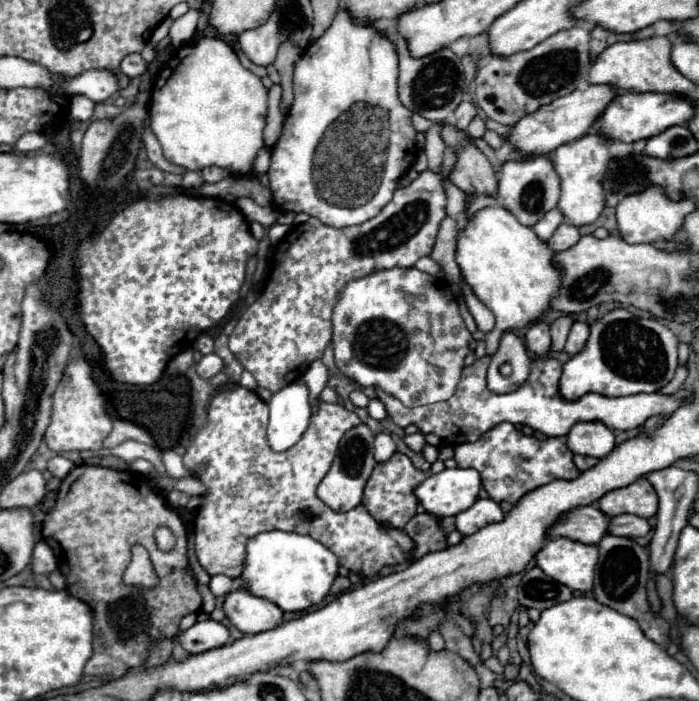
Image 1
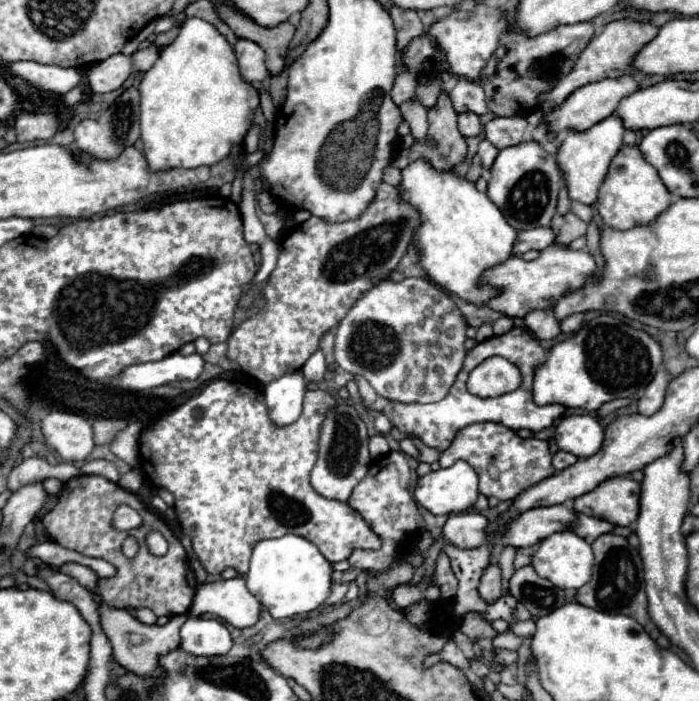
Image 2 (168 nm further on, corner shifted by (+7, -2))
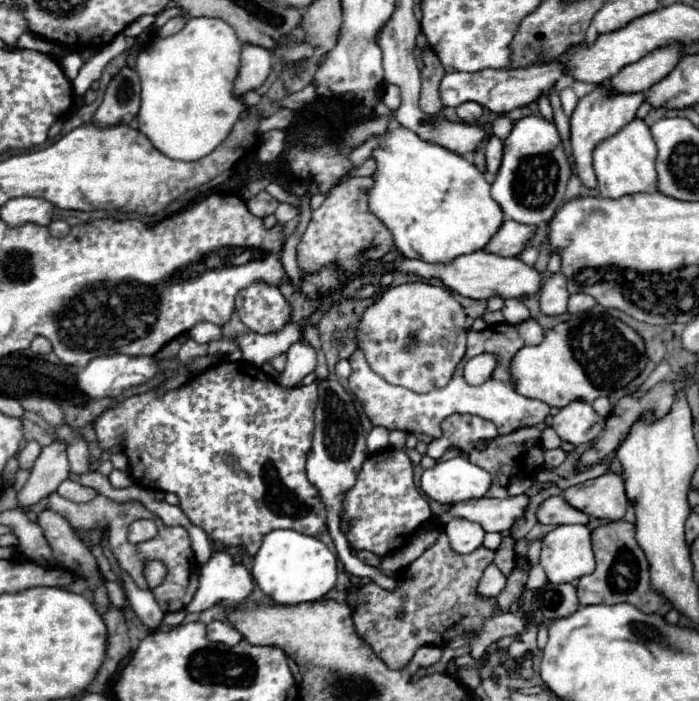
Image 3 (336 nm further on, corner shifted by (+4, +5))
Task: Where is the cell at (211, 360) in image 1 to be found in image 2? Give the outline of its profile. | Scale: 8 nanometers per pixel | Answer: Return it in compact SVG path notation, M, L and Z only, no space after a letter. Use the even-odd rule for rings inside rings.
M172 353L156 363L142 363L128 367L124 375L112 379L112 385L128 391L146 391L174 381L194 381L204 371L202 363L204 363L202 355L198 353L186 357L180 353Z

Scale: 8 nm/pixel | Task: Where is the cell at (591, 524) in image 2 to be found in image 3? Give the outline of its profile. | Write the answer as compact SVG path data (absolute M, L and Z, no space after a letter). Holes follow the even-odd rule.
M551 496L539 506L537 520L541 524L553 524L553 526L559 526L559 524L587 524L589 516L571 508L561 496Z

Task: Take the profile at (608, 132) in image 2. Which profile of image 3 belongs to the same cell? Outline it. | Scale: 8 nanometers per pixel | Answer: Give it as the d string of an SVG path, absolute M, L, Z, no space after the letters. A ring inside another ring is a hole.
M597 84L587 96L583 96L579 100L579 104L571 116L571 148L573 148L577 174L587 188L597 186L597 178L595 178L593 164L591 164L591 152L593 152L595 144L599 144L599 140L605 140L607 136L613 136L615 132L619 132L619 128L629 124L635 118L635 112L643 100L645 100L643 92L619 94L605 84Z

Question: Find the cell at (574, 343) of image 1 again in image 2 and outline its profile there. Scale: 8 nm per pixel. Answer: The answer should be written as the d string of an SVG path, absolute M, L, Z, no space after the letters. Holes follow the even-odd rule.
M580 313L580 315L570 315L568 319L564 319L564 323L560 323L562 333L566 333L566 335L576 333L576 331L580 329L580 325L582 325L582 319L584 319L584 315L582 315L582 313Z

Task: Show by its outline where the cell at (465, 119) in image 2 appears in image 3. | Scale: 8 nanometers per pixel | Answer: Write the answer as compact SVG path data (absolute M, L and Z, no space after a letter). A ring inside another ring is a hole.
M465 102L465 104L457 106L457 116L459 116L459 120L469 122L469 124L475 124L475 122L479 120L481 112L483 112L483 108L481 108L477 102Z

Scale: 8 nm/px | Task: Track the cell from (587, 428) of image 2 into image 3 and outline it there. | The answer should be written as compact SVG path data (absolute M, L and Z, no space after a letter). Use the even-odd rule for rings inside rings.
M573 400L553 416L551 428L559 434L561 440L579 446L595 440L603 432L605 418L599 416L591 404Z

